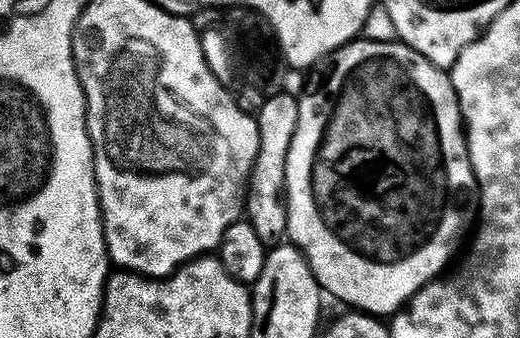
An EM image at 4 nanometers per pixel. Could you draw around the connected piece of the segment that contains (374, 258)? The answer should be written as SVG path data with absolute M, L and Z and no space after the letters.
M357 38L336 49L327 61L328 73L325 74L324 81L309 96L299 97L298 126L294 130L294 138L290 142L286 158L286 236L303 252L314 278L327 295L329 292L330 295L337 296L342 303L348 304L344 306L349 309L366 312L377 318L388 318L399 312L419 288L437 279L449 267L448 255L452 248L458 247L464 231L473 227L474 217L478 212L478 189L468 157L468 141L462 127L460 103L452 88L451 75L445 69L434 66L434 62L418 54L418 50L414 50L409 44L397 42L395 39L364 39Z

